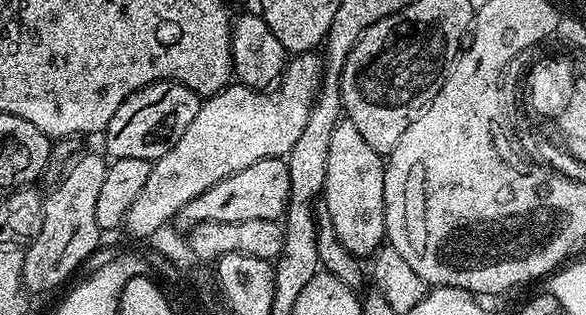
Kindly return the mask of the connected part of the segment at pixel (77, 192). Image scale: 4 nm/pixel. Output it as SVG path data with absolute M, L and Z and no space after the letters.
M96 153L82 156L66 177L44 200L44 226L22 252L22 287L27 293L50 292L58 288L98 248L100 229L96 222L96 201L104 183L107 161Z

